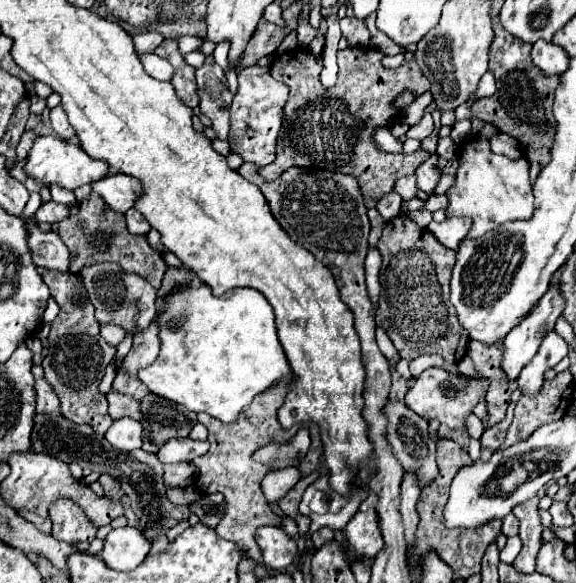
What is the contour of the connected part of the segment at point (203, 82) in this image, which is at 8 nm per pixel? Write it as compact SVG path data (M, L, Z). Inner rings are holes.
M204 63L196 69L196 83L200 95L200 111L212 121L218 139L228 137L230 129L230 101L232 93L226 87L224 69L218 63Z

